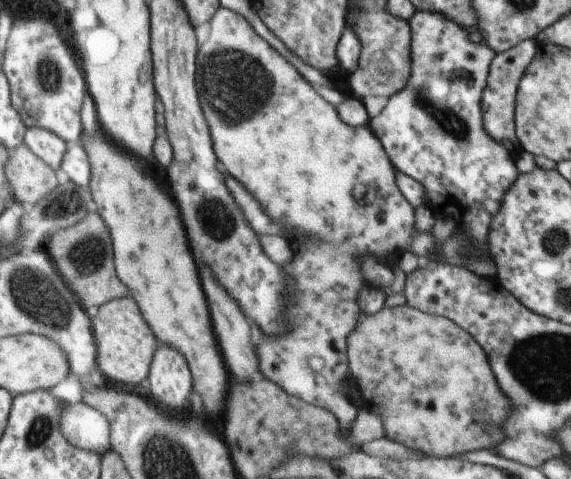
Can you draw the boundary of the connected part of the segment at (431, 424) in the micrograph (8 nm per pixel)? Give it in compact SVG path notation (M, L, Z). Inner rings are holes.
M404 304L384 305L365 316L354 330L346 339L348 374L360 388L363 407L381 417L388 439L432 459L450 459L470 450L494 449L505 439L503 421L513 412L513 404L499 389L484 349L465 329L447 318L412 310Z

